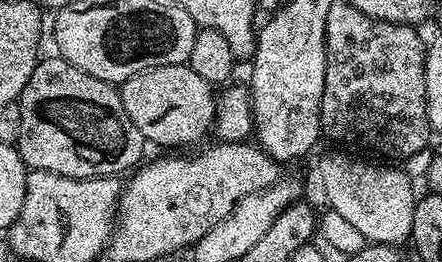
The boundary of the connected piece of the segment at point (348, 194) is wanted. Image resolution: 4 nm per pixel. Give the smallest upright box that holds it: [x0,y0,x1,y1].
[318,149,416,245]

